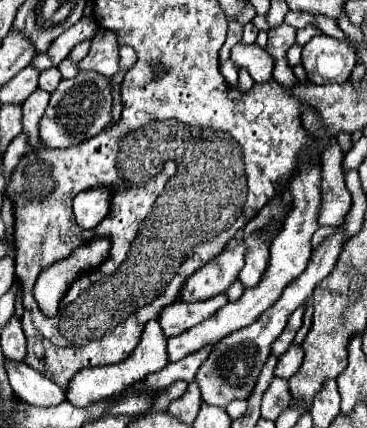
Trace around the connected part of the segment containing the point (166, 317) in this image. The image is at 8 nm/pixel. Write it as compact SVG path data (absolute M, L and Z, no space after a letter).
M220 293L208 301L198 301L198 303L184 303L178 301L172 307L166 307L158 319L166 339L180 335L182 331L188 331L190 327L210 319L210 315L216 315L224 305L228 303L228 295Z

